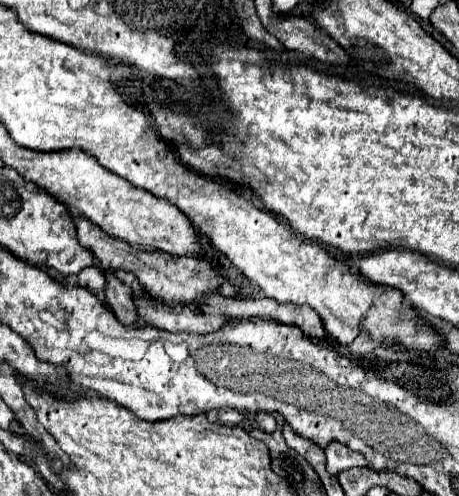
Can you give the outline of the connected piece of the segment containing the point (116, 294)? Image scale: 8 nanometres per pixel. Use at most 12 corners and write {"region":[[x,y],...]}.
{"region":[[106,273],[104,301],[124,325],[144,323],[132,289]]}

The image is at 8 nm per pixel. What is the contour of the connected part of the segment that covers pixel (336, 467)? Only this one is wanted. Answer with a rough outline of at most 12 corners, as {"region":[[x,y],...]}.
{"region":[[342,443],[326,447],[326,471],[338,475],[368,465],[360,453]]}

